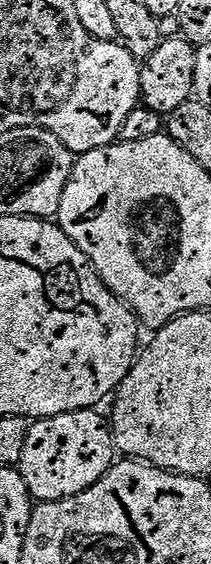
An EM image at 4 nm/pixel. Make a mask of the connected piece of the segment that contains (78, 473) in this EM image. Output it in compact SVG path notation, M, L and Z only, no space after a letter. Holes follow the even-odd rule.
M96 409L71 411L43 424L42 430L26 449L22 464L23 477L33 500L45 499L48 503L60 503L63 499L72 499L83 491L95 488L98 477L105 480L109 478L118 459L118 448L110 445L110 440L114 438L113 428L98 412ZM104 459L105 469L102 469L100 475L96 475L92 467L98 467L100 463L104 463Z

